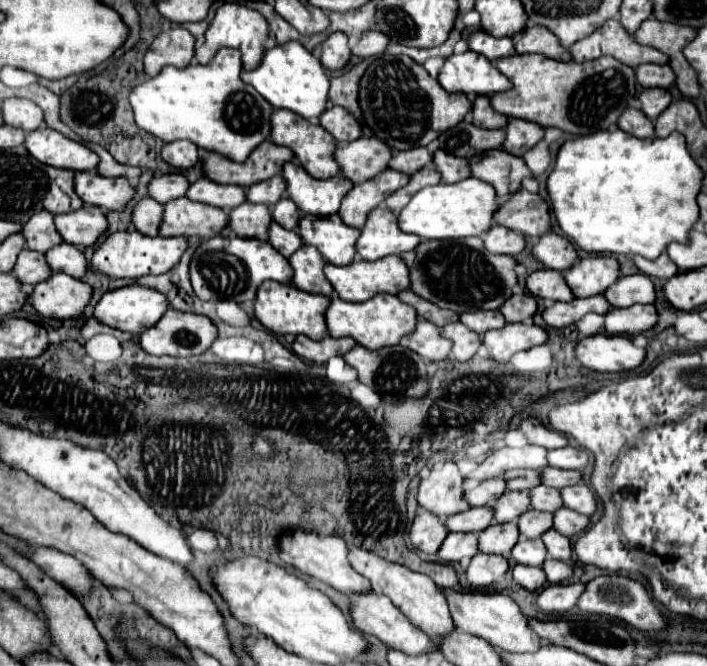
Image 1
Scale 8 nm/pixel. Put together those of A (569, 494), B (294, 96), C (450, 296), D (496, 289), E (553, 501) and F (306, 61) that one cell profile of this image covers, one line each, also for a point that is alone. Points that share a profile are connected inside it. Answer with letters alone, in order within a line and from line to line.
A
B F
C D
E

